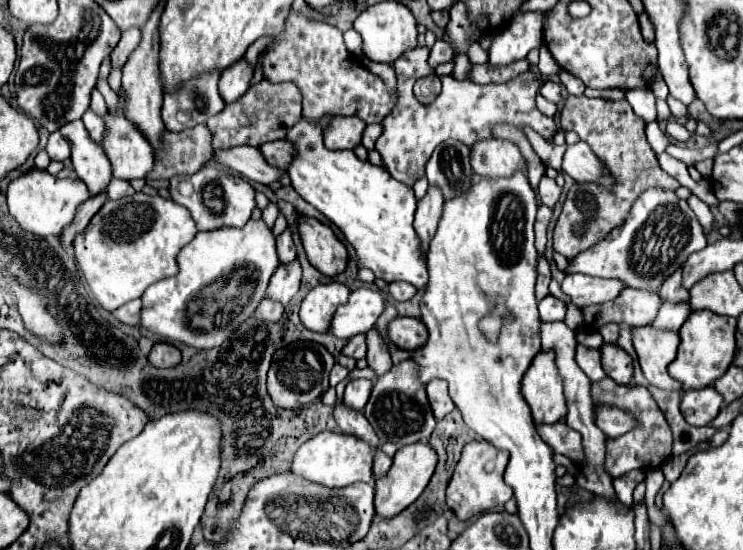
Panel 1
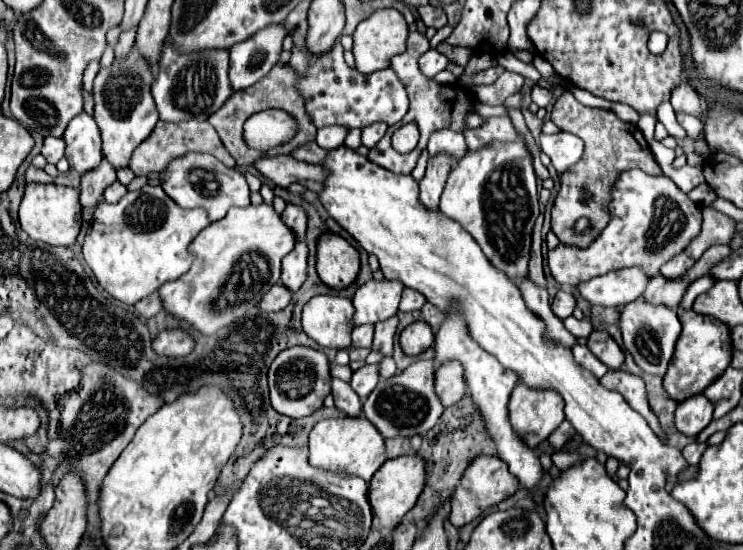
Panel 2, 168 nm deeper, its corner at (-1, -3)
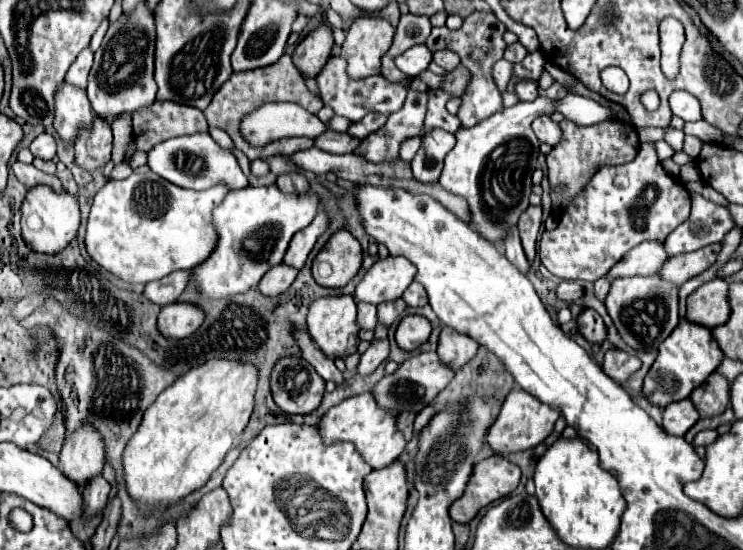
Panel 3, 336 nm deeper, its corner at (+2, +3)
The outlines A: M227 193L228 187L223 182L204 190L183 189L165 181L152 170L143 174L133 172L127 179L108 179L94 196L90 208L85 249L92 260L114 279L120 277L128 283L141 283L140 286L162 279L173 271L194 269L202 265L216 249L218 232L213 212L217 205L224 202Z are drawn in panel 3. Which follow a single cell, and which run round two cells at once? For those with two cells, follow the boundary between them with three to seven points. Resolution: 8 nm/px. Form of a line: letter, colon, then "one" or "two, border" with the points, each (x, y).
A: one

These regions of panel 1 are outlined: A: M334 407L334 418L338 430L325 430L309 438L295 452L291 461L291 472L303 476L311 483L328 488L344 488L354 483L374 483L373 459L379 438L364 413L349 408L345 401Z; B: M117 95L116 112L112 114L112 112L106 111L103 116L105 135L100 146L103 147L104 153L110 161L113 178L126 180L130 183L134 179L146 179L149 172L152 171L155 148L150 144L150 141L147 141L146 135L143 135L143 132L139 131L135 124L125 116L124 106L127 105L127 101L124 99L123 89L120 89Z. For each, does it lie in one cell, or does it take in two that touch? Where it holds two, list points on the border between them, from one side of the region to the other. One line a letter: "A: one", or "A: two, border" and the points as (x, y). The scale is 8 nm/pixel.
A: two, border (337, 430), (363, 439), (374, 449)
B: one

